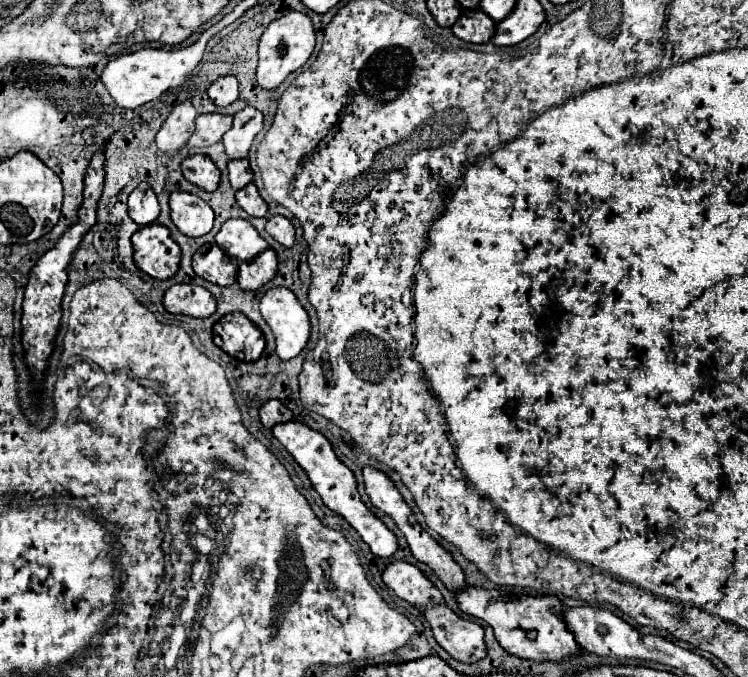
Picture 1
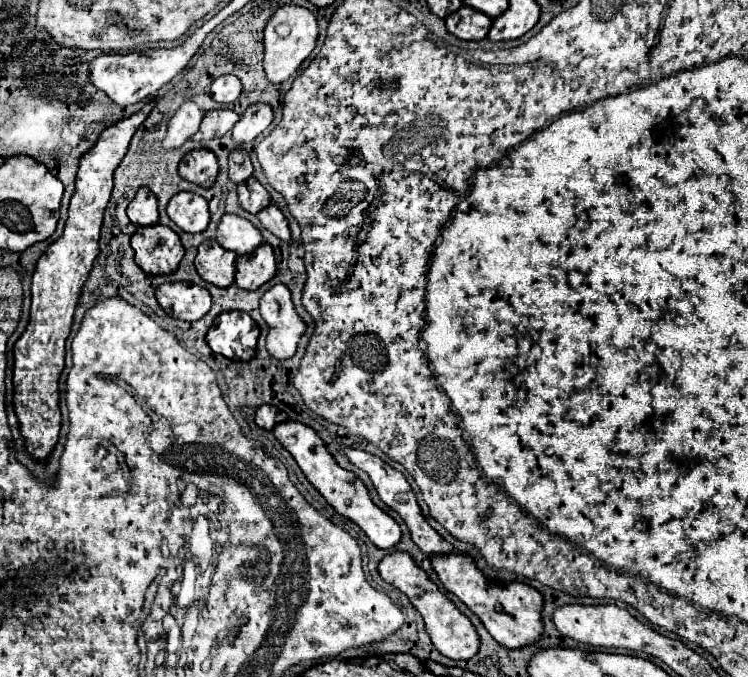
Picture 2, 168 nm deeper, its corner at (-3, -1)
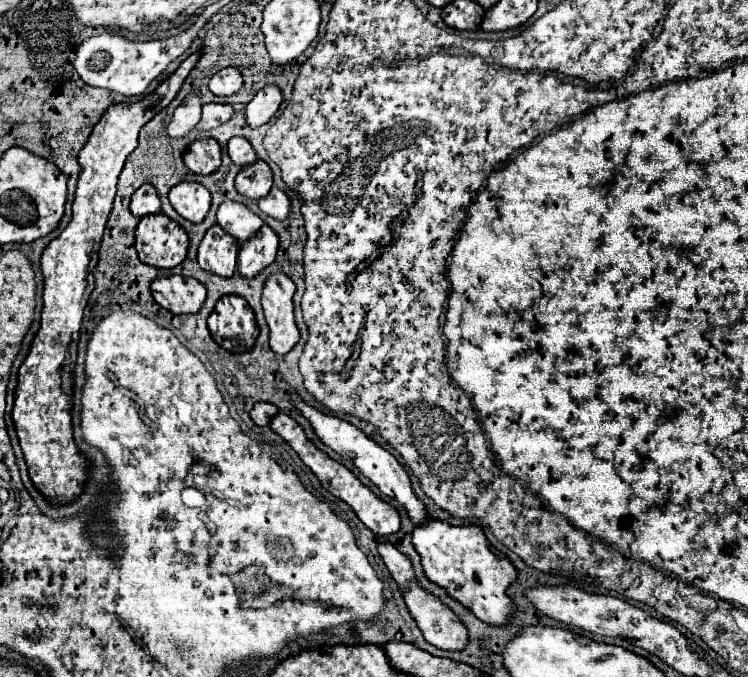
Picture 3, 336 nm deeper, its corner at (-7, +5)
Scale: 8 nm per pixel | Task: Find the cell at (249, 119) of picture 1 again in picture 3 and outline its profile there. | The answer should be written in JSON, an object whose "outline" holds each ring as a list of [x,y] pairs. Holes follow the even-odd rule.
{"outline":[[[265,86],[263,90],[259,90],[255,94],[255,98],[247,104],[247,124],[251,128],[259,128],[263,124],[267,124],[273,114],[279,110],[281,106],[281,90],[277,86]]]}

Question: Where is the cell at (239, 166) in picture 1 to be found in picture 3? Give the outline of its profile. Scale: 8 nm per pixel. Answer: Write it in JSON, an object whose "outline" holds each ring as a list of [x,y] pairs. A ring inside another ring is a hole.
{"outline":[[[231,138],[229,140],[229,158],[237,166],[243,168],[247,164],[253,164],[257,160],[257,154],[255,154],[253,146],[245,138]]]}

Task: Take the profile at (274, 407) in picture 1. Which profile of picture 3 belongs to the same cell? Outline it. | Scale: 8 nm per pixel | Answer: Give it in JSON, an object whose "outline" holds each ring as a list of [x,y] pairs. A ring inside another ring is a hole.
{"outline":[[[257,402],[251,410],[251,418],[257,426],[267,426],[275,414],[279,414],[279,408],[271,402]]]}

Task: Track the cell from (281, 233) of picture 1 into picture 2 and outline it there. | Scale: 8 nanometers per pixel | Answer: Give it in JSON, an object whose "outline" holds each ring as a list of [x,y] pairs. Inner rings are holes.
{"outline":[[[271,202],[265,210],[261,210],[257,214],[259,222],[269,230],[273,232],[275,236],[279,236],[281,240],[291,240],[291,232],[289,232],[289,226],[287,226],[287,220],[283,216],[283,212],[277,208],[275,202]]]}

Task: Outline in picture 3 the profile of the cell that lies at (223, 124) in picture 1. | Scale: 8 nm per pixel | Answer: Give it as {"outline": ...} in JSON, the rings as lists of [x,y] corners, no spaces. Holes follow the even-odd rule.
{"outline":[[[205,104],[201,122],[197,124],[197,130],[217,128],[219,124],[225,124],[227,120],[231,120],[233,114],[235,114],[235,110],[229,104]]]}

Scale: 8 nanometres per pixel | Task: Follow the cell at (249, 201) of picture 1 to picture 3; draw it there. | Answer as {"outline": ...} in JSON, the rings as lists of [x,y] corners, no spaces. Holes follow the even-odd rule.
{"outline":[[[257,160],[255,164],[243,166],[237,174],[237,180],[235,180],[237,192],[241,196],[253,198],[253,200],[267,196],[271,186],[273,186],[273,176],[271,176],[269,166],[263,160]]]}

